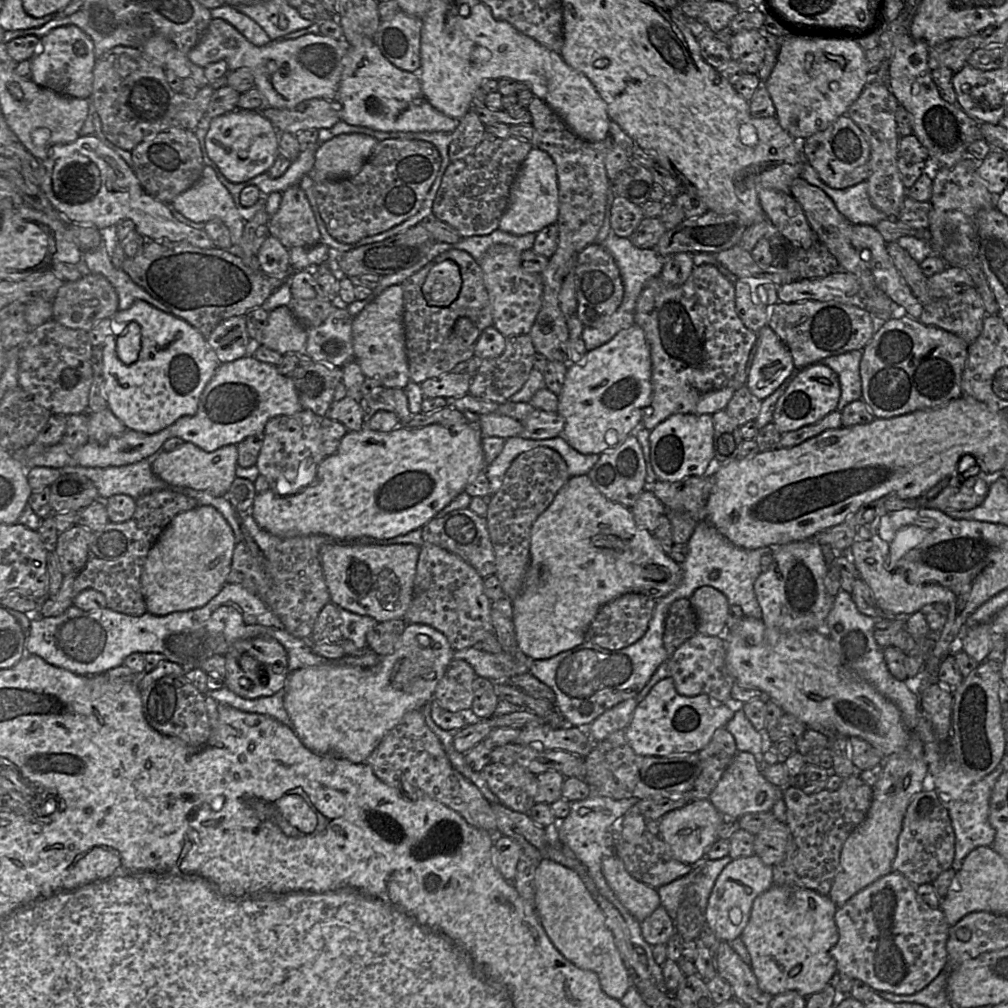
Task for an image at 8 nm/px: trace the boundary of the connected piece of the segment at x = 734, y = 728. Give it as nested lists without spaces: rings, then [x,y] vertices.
[[[743,710],[734,712],[725,728],[732,734],[738,752],[750,752],[756,761],[760,772],[768,765],[762,754],[762,736],[747,719]]]

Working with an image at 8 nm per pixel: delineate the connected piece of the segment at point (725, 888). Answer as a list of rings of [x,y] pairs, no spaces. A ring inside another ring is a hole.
[[[755,854],[732,860],[719,874],[705,911],[705,921],[720,941],[730,943],[741,936],[751,913],[754,899],[773,886],[772,866],[766,865]]]

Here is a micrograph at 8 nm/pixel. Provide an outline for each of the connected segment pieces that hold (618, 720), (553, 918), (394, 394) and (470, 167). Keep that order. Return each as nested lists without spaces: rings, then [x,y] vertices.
[[[635,697],[618,703],[590,723],[585,728],[586,732],[595,742],[599,742],[617,730],[625,730],[637,705]]]
[[[543,858],[535,875],[535,911],[556,949],[579,968],[596,973],[605,994],[620,1001],[632,986],[630,977],[605,915],[579,874]]]
[[[377,388],[371,394],[363,396],[359,404],[363,411],[365,427],[373,415],[380,410],[394,413],[400,424],[406,424],[413,415],[408,408],[407,395],[401,388]]]
[[[485,132],[482,141],[470,154],[449,163],[433,202],[433,215],[456,229],[462,238],[492,233],[507,208],[517,172],[532,148],[531,142],[511,136],[500,139]]]

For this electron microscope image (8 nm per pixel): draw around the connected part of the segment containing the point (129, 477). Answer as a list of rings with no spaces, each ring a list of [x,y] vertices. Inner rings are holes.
[[[153,456],[136,463],[106,468],[65,466],[61,474],[76,474],[91,480],[103,501],[113,495],[125,494],[137,500],[155,490],[169,490],[169,483],[152,472]]]

